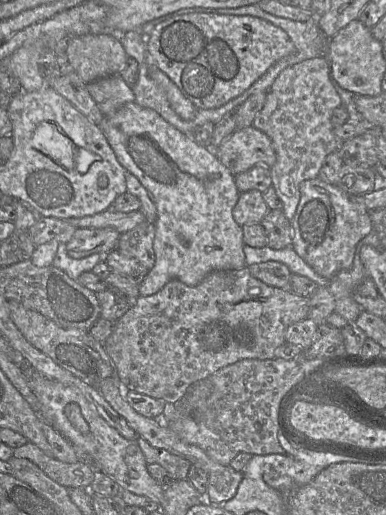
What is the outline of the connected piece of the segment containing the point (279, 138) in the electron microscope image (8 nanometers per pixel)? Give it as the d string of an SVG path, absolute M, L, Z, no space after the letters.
M324 55L286 67L273 82L261 111L253 120L252 126L264 132L272 141L277 157L276 163L270 168L272 186L282 201L285 216L290 221L294 218L300 201L300 184L317 178L325 158L340 148L341 142L334 134L331 116L333 110L342 105L331 81L330 63Z

